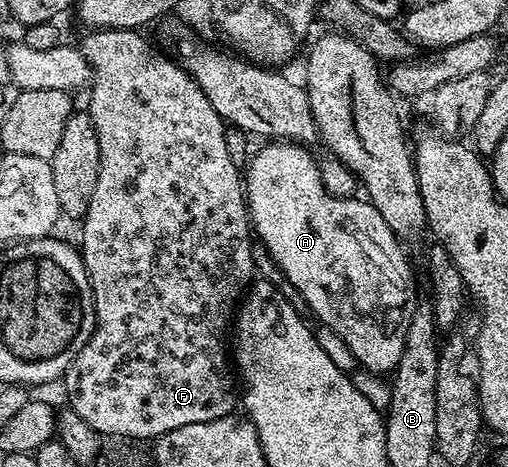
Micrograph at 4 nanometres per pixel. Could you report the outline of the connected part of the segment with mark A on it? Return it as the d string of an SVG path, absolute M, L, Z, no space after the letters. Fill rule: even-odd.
M271 140L263 145L266 146L251 159L250 170L244 173L246 208L253 236L266 244L287 283L306 300L307 307L319 317L317 320L332 327L352 347L359 366L370 373L389 374L400 363L416 304L414 277L402 254L403 246L369 200L357 201L354 195L334 197L325 189L319 162L305 144Z

